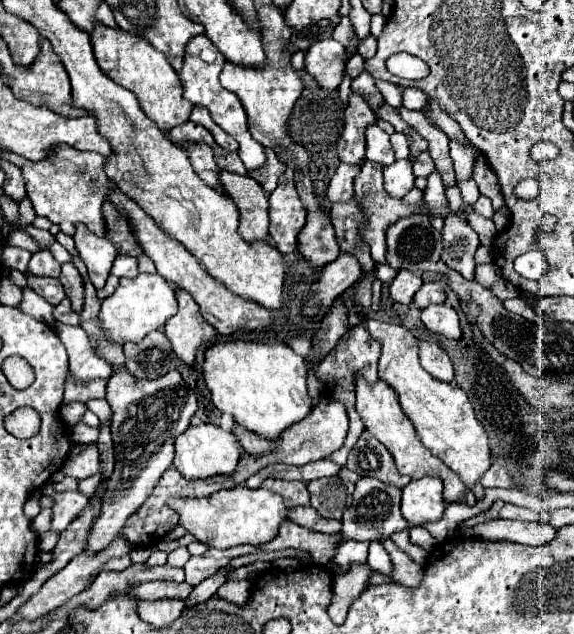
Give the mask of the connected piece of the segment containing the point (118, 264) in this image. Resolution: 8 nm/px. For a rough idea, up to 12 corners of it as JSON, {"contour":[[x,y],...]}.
{"contour":[[118,255],[112,267],[116,277],[136,277],[138,259]]}

